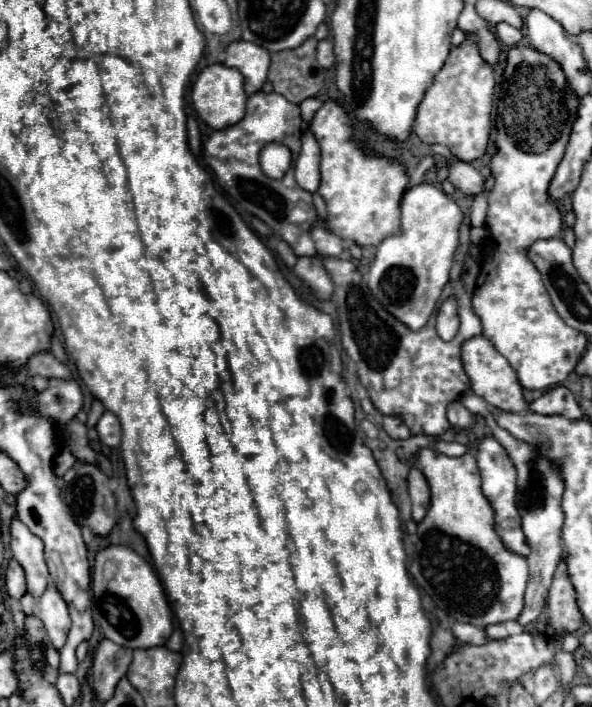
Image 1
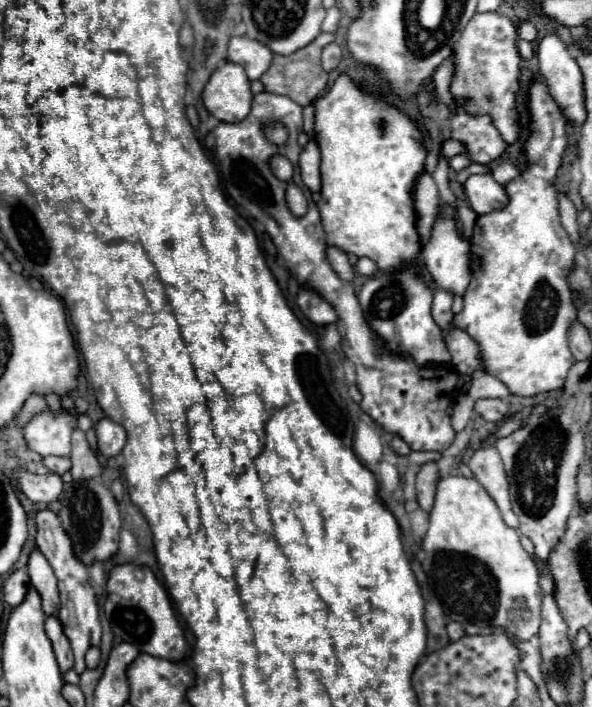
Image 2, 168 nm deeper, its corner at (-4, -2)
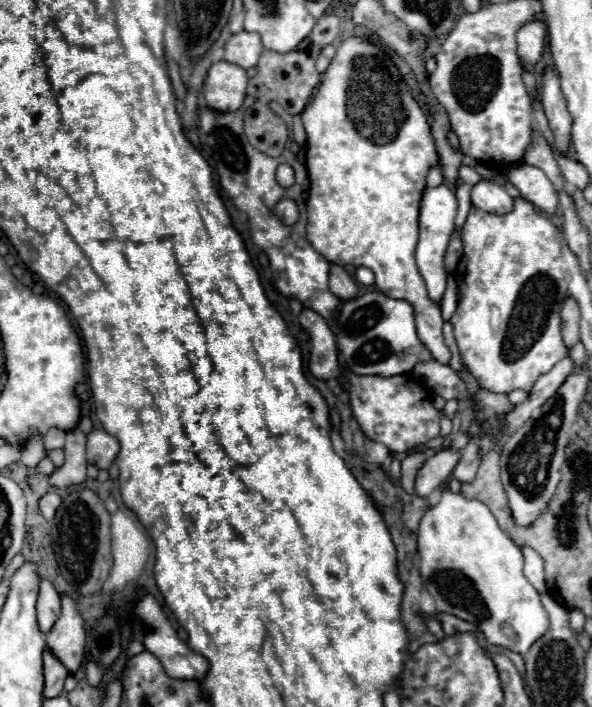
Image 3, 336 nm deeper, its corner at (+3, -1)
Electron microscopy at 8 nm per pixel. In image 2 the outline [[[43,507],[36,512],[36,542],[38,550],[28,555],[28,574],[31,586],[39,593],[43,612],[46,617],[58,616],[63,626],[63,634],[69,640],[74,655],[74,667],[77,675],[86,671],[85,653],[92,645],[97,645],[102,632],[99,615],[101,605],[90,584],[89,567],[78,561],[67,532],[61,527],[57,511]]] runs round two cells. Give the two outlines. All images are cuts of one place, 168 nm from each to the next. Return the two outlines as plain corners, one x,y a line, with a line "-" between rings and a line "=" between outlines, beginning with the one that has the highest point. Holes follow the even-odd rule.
43,507
36,512
36,542
39,552
47,559
58,581
60,593
60,608
58,618
63,626
63,634
69,640
74,655
74,667
77,675
86,671
85,653
92,645
97,645
102,632
99,615
101,605
97,602
95,592
90,584
89,567
78,561
73,552
73,546
67,532
61,527
57,511
51,507
=
39,550
28,555
28,570
31,586
39,593
46,617
58,616
60,593
58,581
47,559

